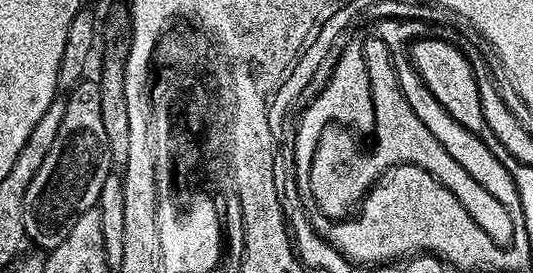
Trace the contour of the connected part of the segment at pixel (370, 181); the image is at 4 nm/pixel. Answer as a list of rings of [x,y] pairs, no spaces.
[[[366,38],[364,58],[366,75],[370,75],[370,95],[376,116],[376,142],[369,153],[363,153],[356,149],[354,142],[348,141],[349,134],[341,126],[330,123],[324,128],[318,139],[318,147],[314,147],[310,175],[307,177],[310,193],[314,195],[321,214],[333,219],[349,216],[387,169],[396,165],[417,165],[434,175],[434,179],[438,179],[438,183],[442,183],[442,187],[446,187],[446,191],[450,191],[450,195],[454,195],[454,199],[462,203],[470,218],[486,231],[494,243],[509,246],[514,239],[514,222],[506,212],[506,207],[502,207],[502,203],[498,203],[498,199],[494,199],[494,195],[490,195],[486,187],[479,185],[478,179],[474,179],[474,175],[470,175],[470,171],[466,171],[466,167],[462,167],[462,163],[458,163],[458,159],[450,155],[442,141],[430,133],[426,124],[418,119],[418,115],[414,115],[410,103],[406,103],[406,95],[402,95],[392,53],[387,49],[386,43],[380,38]]]

